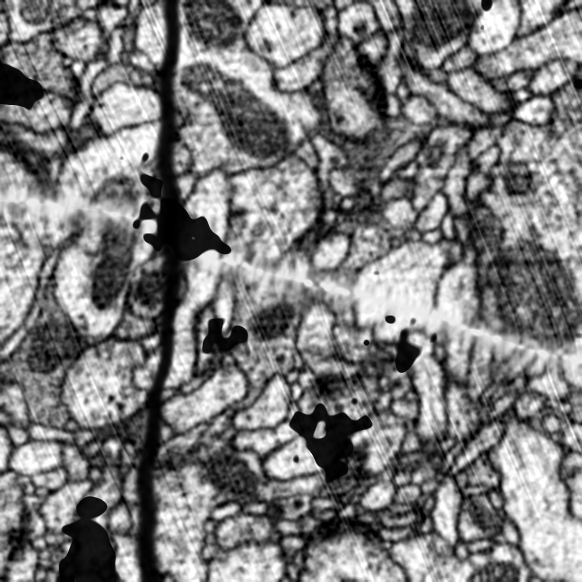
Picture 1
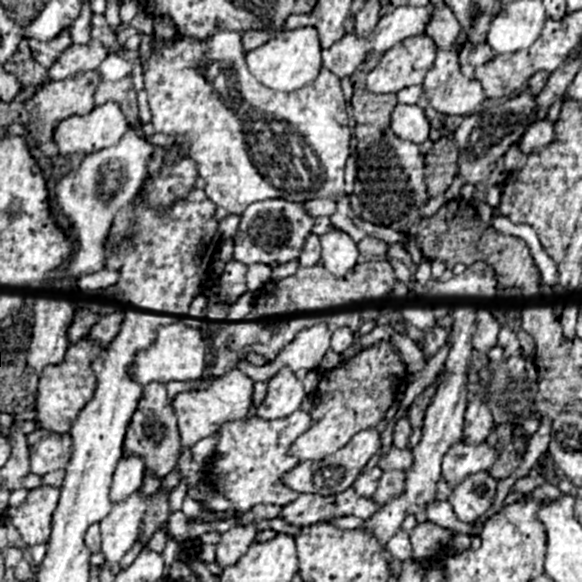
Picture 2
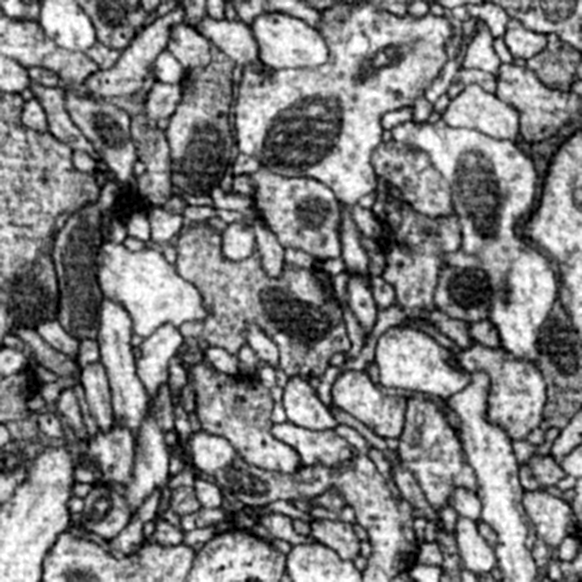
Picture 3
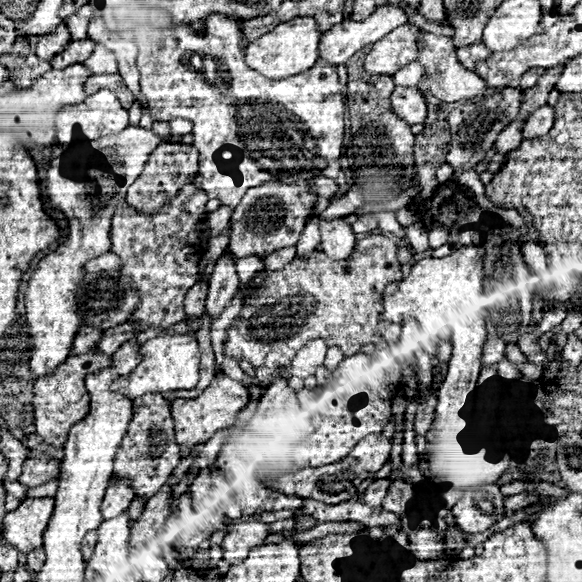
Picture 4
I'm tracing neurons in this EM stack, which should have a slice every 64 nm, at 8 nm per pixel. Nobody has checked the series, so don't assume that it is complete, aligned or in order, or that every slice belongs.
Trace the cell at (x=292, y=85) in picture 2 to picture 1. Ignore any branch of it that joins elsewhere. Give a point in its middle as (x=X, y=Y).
(x=280, y=35)

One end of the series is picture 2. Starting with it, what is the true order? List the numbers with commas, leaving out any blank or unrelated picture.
2, 4, 3, 1

